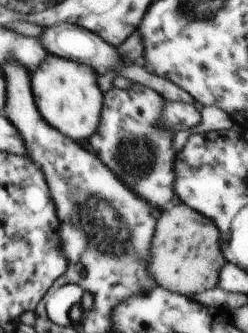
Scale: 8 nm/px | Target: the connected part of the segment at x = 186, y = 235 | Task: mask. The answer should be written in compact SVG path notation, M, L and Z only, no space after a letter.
M186 204L164 208L157 216L156 231L152 237L152 255L148 261L150 275L156 279L158 286L185 296L215 288L220 270L226 265L218 235L218 227L212 223L212 219Z

